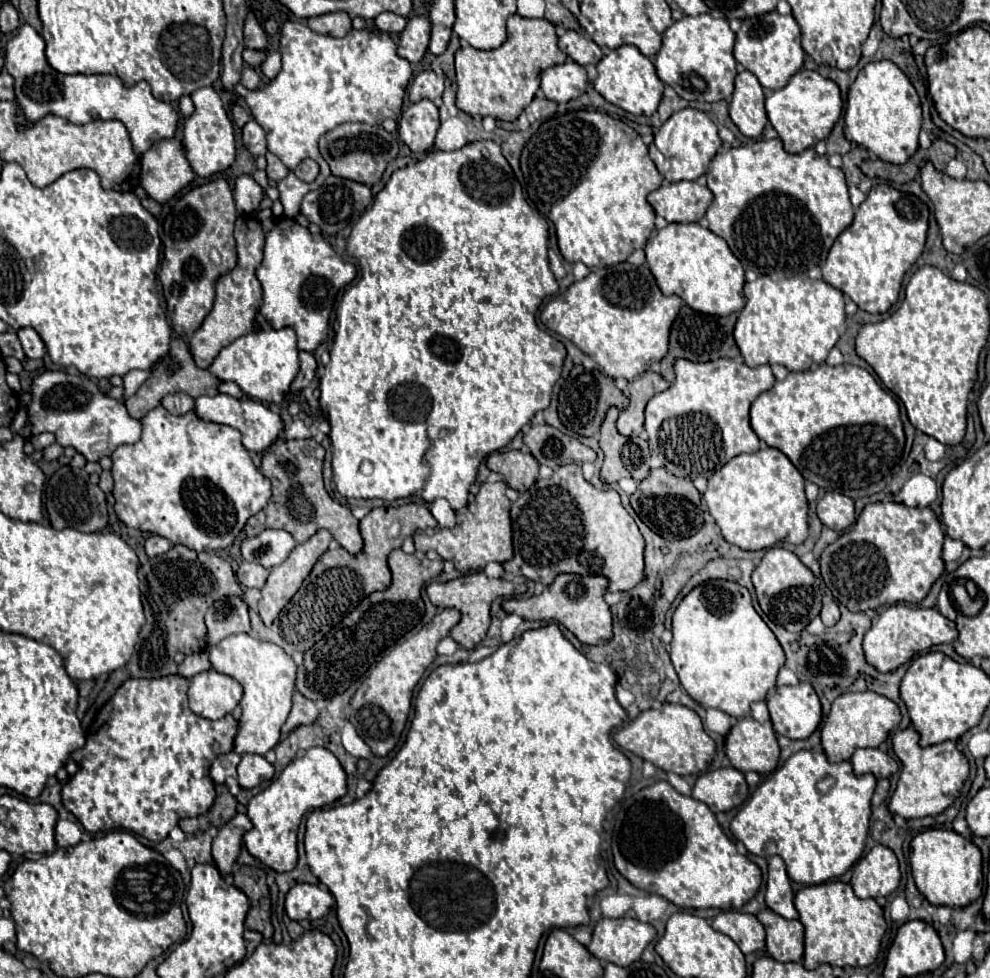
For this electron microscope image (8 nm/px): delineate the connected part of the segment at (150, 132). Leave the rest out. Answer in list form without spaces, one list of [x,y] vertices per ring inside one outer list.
[[[26,23],[4,45],[6,71],[14,77],[14,101],[24,117],[24,125],[18,125],[18,129],[26,129],[46,115],[60,115],[74,125],[84,125],[92,119],[118,119],[126,125],[134,151],[140,155],[154,143],[174,137],[178,113],[172,109],[172,105],[156,99],[146,81],[126,87],[118,75],[62,75],[46,61],[44,47],[46,41],[42,35]]]

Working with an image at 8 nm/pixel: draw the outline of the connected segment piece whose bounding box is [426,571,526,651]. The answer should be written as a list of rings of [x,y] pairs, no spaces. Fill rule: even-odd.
[[[482,571],[478,573],[472,573],[472,575],[466,575],[466,577],[458,577],[454,581],[448,581],[448,583],[430,583],[426,587],[428,591],[428,597],[430,601],[436,605],[436,607],[454,607],[462,613],[462,619],[460,623],[450,631],[452,639],[462,645],[464,649],[472,651],[474,647],[478,647],[484,637],[486,637],[486,631],[490,627],[490,605],[496,597],[514,597],[514,595],[522,595],[526,593],[526,585],[524,583],[514,583],[514,581],[506,581],[506,579],[490,579],[488,575],[484,575]]]

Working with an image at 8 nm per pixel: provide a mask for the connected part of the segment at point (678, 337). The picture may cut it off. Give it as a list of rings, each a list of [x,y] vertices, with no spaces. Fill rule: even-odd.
[[[682,305],[678,317],[674,319],[672,325],[672,333],[670,333],[670,351],[668,355],[660,361],[662,371],[660,375],[672,383],[674,377],[674,361],[684,357],[690,361],[712,361],[712,359],[720,359],[720,357],[728,357],[734,359],[740,355],[740,349],[732,337],[734,331],[734,323],[736,323],[736,315],[726,315],[726,317],[712,317],[712,315],[704,315],[698,313],[694,309],[690,309],[688,305]]]

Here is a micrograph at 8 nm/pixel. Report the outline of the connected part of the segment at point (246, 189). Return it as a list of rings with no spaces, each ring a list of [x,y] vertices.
[[[242,175],[236,179],[234,199],[236,199],[236,209],[240,215],[252,213],[260,205],[262,197],[264,197],[262,187],[250,175]]]

